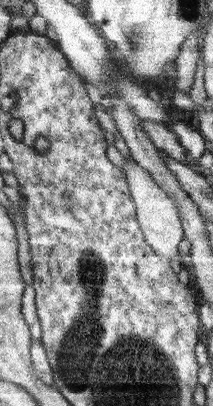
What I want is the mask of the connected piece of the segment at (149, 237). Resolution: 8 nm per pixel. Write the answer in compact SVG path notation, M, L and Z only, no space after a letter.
M128 160L125 167L122 168L125 177L129 181L130 192L134 202L138 204L137 218L142 224L142 231L146 234L146 240L149 244L154 244L152 248L159 255L168 260L181 258L179 254L180 243L184 240L185 229L182 226L182 220L179 211L179 204L153 179L153 176L136 160Z

